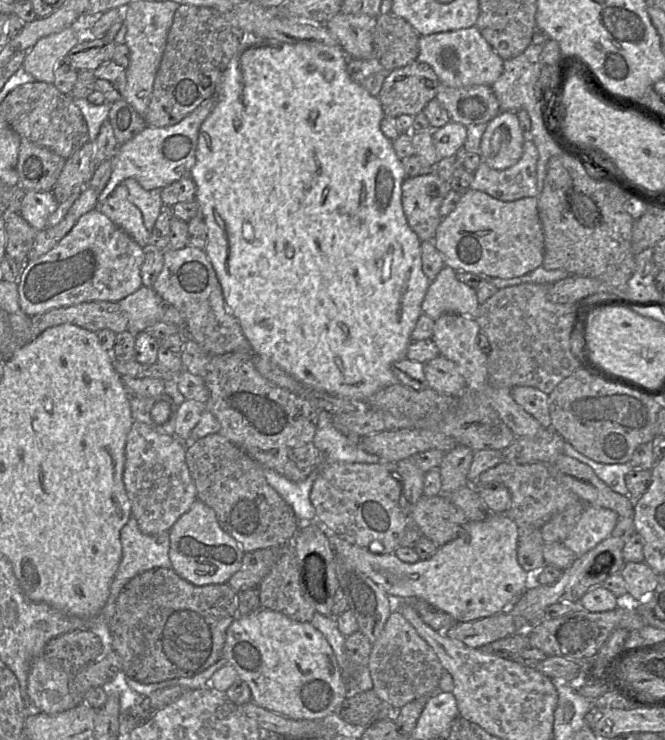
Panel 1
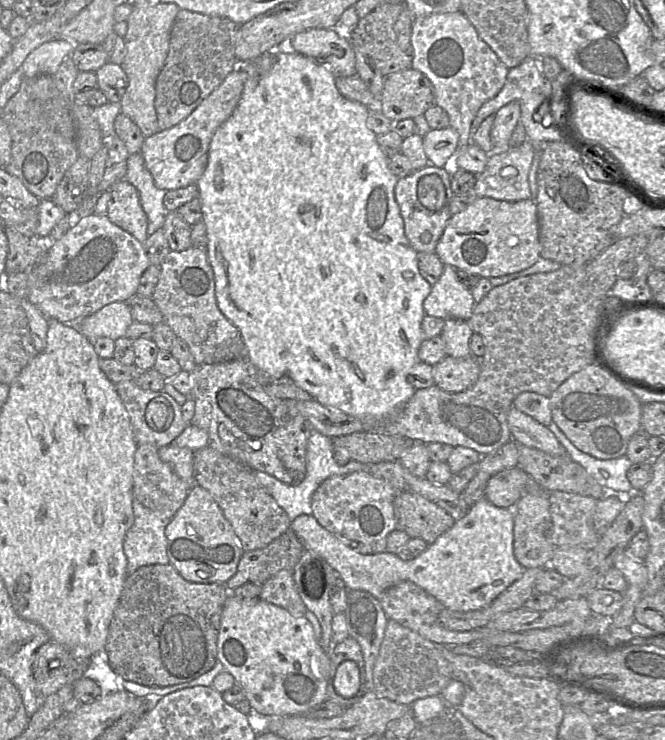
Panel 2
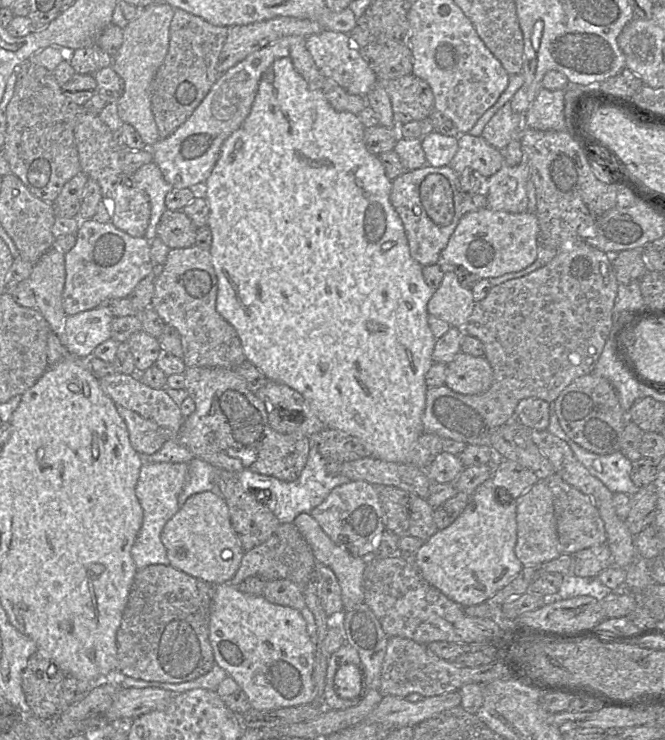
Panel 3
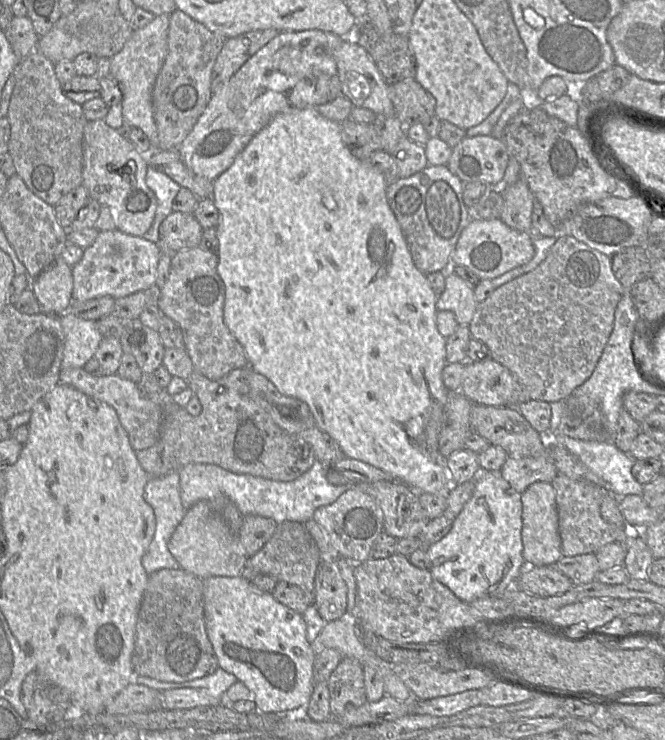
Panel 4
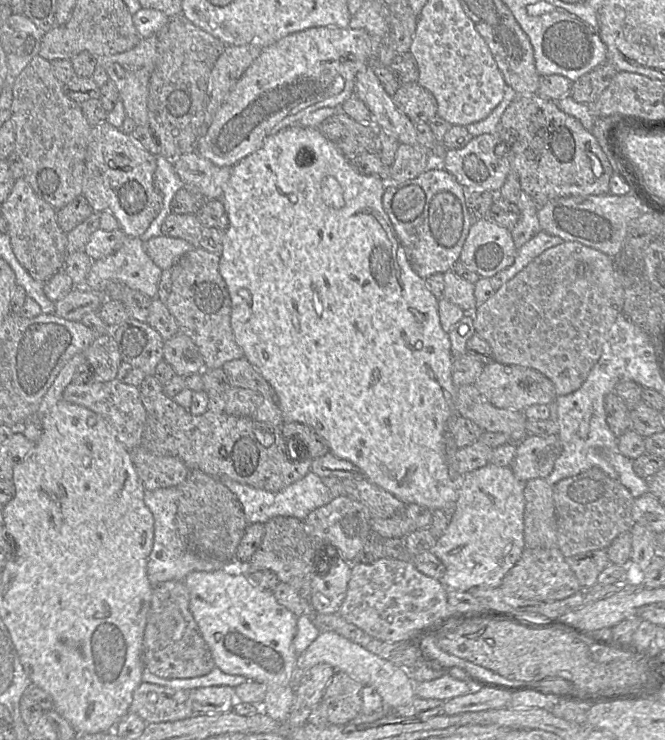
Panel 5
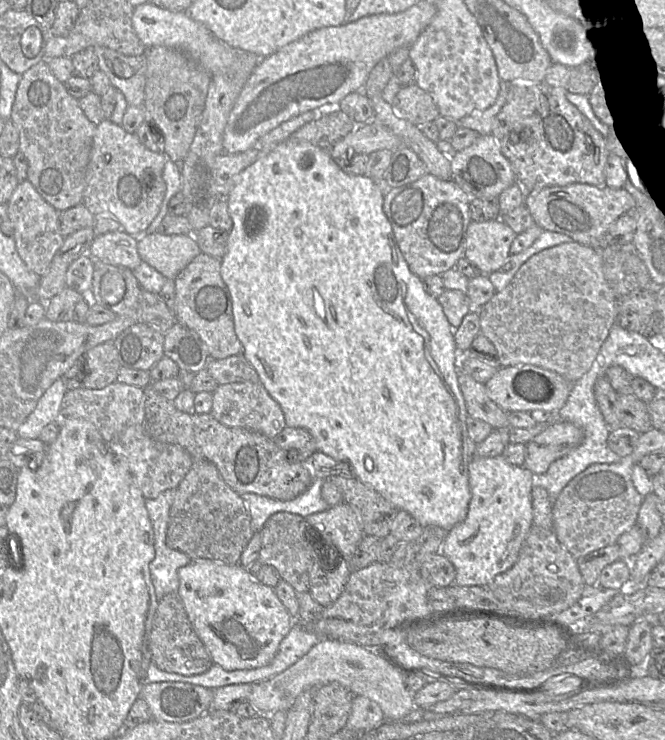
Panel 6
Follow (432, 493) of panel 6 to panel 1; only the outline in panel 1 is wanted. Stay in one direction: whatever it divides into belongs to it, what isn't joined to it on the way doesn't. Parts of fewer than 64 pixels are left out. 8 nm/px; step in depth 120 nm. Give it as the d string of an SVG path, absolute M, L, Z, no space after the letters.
M253 41L251 46L246 47L231 59L222 74L216 90L216 105L210 115L203 121L199 129L195 153L196 161L191 169L190 177L196 186L195 201L197 201L199 205L199 215L204 220L207 228L207 245L204 251L216 272L216 276L222 288L225 304L232 315L239 321L243 334L251 346L251 352L255 356L266 357L273 364L305 385L344 399L364 402L380 390L399 383L397 377L392 372L392 366L395 362L406 358L407 348L412 342L411 334L419 316L422 314L422 302L431 281L422 270L422 241L410 228L403 211L401 199L402 183L407 176L402 161L395 153L392 141L381 131L380 123L385 116L382 105L378 97L372 96L366 89L351 80L347 73L347 63L348 56L340 44L336 46L327 46L321 43L300 42L289 44L278 41Z

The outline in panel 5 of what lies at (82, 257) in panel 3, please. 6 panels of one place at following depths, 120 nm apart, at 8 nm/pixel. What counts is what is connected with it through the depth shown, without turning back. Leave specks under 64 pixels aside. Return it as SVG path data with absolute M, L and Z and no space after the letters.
M127 237L112 254L92 262L83 287L102 295L109 282L121 282L133 290L145 294L150 299L157 298L158 284L162 270L146 254L144 242L137 237Z

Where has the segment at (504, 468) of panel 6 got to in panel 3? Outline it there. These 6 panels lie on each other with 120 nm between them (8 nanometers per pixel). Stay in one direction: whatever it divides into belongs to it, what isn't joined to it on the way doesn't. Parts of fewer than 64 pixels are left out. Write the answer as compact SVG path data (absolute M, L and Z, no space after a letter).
M489 479L476 488L470 501L462 513L448 527L438 530L415 553L415 566L423 578L442 592L451 601L461 606L479 605L493 597L499 590L509 584L523 569L523 564L515 555L517 542L517 521L515 500L507 500L508 504L498 502L499 491Z

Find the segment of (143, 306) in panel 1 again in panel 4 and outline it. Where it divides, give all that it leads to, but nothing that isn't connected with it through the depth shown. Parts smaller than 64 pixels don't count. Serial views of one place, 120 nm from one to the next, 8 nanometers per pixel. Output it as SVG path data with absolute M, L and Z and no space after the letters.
M65 312L59 318L65 336L61 369L82 368L94 357L104 337L94 320L79 318L70 312Z

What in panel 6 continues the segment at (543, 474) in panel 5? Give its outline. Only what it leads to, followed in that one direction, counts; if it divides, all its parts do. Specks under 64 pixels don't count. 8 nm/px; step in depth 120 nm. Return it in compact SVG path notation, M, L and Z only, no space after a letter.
M555 420L546 430L526 444L527 455L522 467L531 471L535 477L540 476L548 470L552 462L568 454L582 441L583 431L579 427L570 422Z

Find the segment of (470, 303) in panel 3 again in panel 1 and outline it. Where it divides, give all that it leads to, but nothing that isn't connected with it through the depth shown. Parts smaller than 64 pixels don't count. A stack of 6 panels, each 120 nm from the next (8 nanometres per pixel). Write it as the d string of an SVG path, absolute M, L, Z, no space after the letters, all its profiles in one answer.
M444 265L428 287L422 302L422 313L434 320L446 313L475 318L479 306L476 290L460 282L456 271Z

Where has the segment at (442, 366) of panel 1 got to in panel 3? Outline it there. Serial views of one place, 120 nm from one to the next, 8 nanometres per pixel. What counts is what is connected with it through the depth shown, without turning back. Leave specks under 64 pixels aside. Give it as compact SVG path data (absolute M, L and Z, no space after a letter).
M460 351L447 364L444 385L464 395L486 392L491 386L493 371L484 356L472 356Z

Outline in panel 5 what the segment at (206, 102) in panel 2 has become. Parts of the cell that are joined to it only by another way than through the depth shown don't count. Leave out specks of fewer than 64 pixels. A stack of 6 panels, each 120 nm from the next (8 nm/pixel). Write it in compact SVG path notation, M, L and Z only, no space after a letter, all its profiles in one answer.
M312 27L287 35L264 47L217 110L206 133L199 138L196 151L217 166L234 166L258 150L269 136L298 124L310 112L323 107L340 108L346 100L354 96L356 74L365 64L369 64L371 56L370 35L364 29L350 27Z

